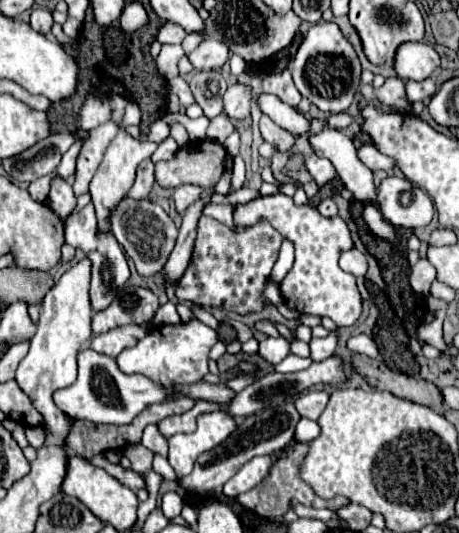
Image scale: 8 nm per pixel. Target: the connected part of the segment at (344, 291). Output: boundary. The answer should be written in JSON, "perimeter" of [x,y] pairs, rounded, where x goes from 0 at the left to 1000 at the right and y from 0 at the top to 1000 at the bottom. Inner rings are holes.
{"perimeter":[[[599,362],[590,370],[560,370],[538,385],[521,385],[512,396],[512,422],[542,426],[560,411],[582,407],[603,433],[643,460],[643,493],[634,512],[612,527],[608,542],[625,576],[647,580],[651,587],[673,587],[691,595],[721,595],[734,614],[769,610],[786,591],[786,553],[773,535],[773,516],[752,512],[739,501],[739,478],[769,467],[760,426],[743,407],[712,411],[686,388],[656,385],[647,388],[634,370]]]}

